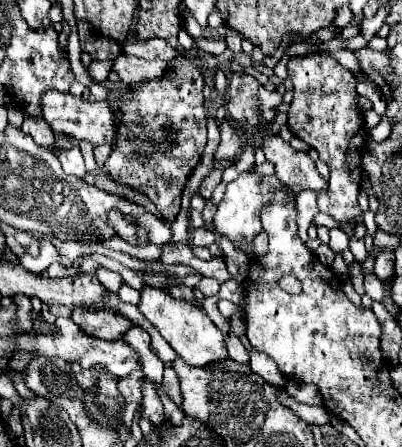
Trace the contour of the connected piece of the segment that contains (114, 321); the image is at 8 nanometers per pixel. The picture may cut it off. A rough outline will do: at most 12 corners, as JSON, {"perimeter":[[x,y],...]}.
{"perimeter":[[77,307],[71,319],[89,335],[115,341],[133,327],[113,311]]}

